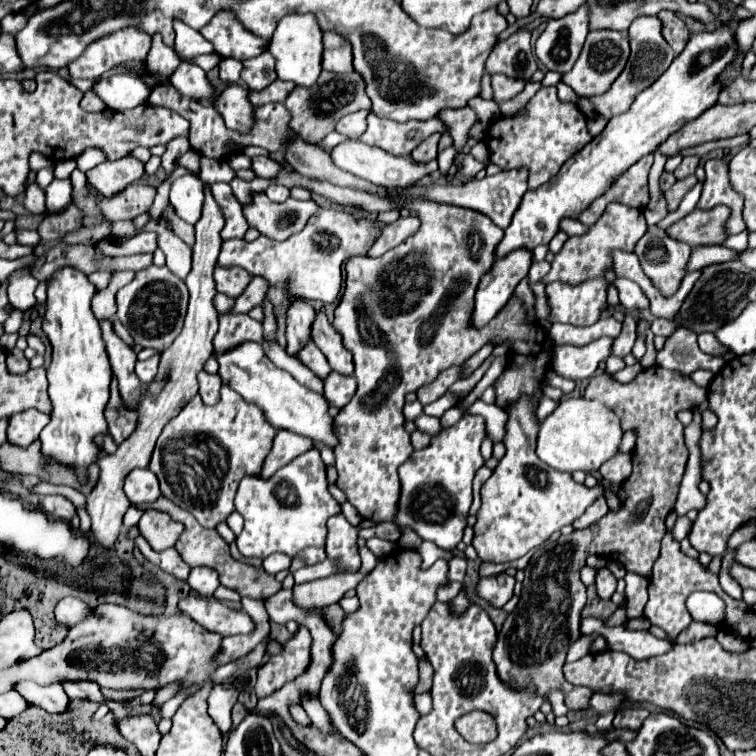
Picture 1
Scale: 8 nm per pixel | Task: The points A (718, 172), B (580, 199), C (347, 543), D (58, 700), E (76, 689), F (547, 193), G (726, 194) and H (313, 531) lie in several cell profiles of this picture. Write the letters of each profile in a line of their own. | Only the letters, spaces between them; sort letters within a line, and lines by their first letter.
A G
B F
C
D
E
H

